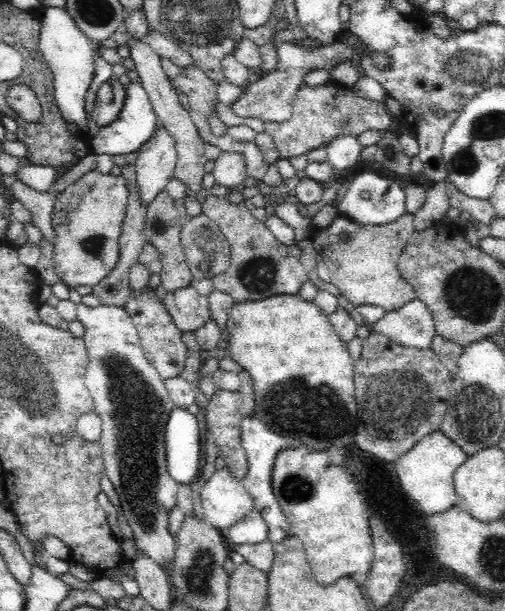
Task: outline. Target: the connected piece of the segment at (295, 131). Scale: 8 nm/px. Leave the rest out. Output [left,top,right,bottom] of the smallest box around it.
[265,80,396,159]

